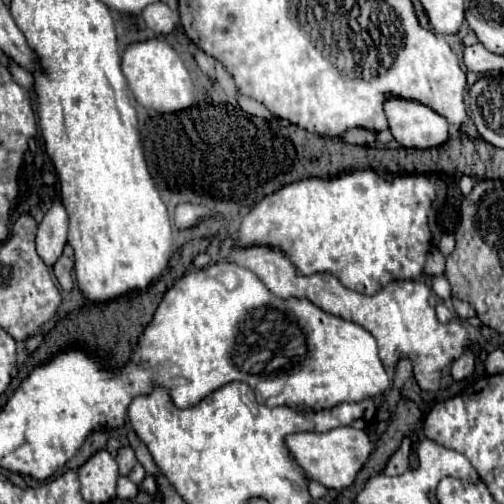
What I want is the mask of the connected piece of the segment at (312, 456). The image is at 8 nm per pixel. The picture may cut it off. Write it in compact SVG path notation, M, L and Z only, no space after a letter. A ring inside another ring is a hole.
M339 427L327 433L295 433L287 437L287 447L291 449L295 461L303 467L303 471L313 479L323 483L329 489L341 491L353 485L357 473L367 463L369 455L373 453L373 443L367 433L357 431L353 427Z

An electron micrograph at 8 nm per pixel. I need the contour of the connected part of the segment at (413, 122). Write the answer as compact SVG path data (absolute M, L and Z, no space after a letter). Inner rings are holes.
M391 99L385 105L389 129L395 141L409 149L433 149L449 141L449 125L433 109L417 101Z

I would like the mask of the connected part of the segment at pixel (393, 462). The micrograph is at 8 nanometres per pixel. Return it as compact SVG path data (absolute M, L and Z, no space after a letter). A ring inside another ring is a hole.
M406 436L401 443L401 447L397 449L397 453L389 459L385 473L387 475L401 475L409 469L409 453L411 453L411 439Z

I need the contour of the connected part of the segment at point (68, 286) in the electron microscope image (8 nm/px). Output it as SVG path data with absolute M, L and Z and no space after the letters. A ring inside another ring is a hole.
M67 245L65 251L63 251L63 257L53 265L55 277L57 277L57 281L59 281L59 285L61 285L61 289L65 293L69 293L73 289L73 285L75 285L73 265L75 265L75 261L73 261L73 249Z

